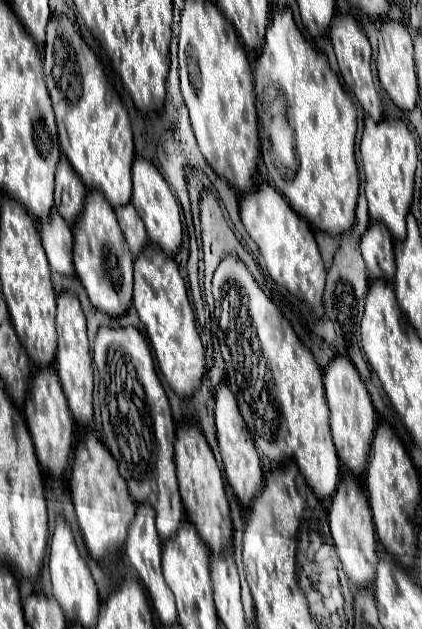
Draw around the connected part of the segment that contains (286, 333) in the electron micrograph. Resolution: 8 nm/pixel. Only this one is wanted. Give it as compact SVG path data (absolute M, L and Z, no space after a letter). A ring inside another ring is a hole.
M227 257L221 261L217 273L221 273L225 279L239 285L241 295L245 295L249 303L249 317L253 321L253 327L257 329L257 337L261 341L261 353L269 365L269 371L273 375L275 383L275 399L279 403L281 415L285 419L285 425L289 429L289 447L293 449L293 457L303 473L307 485L313 489L313 493L319 499L331 497L335 493L335 487L339 483L339 457L331 439L329 431L329 409L325 401L325 390L321 369L317 367L311 351L299 341L299 337L293 333L291 325L275 303L259 289L249 269L237 259Z

